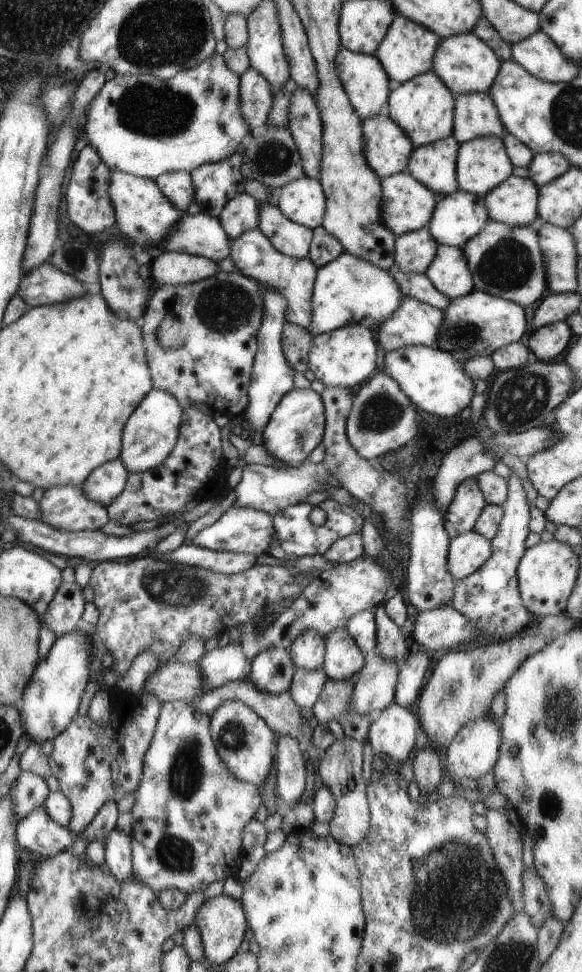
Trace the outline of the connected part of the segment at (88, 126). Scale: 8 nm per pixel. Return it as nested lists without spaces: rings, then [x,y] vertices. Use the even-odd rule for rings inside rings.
[[[211,54],[197,66],[179,70],[172,78],[159,80],[154,75],[115,74],[107,80],[85,110],[82,131],[109,170],[155,180],[165,172],[195,170],[201,164],[219,162],[237,151],[252,131],[239,112],[239,76],[231,72],[221,54]]]

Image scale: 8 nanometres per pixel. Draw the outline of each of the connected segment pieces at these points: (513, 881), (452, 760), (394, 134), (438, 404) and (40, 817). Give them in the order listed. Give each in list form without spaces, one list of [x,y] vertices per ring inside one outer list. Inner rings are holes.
[[[491,809],[485,812],[487,828],[483,830],[491,850],[493,858],[503,874],[507,896],[514,902],[515,910],[520,906],[521,872],[523,872],[522,844],[520,835],[509,819],[499,809]]]
[[[491,715],[481,716],[475,720],[467,720],[455,732],[445,750],[445,770],[454,778],[455,783],[460,778],[477,779],[492,771],[501,744],[499,723]]]
[[[385,111],[362,120],[362,136],[367,166],[380,180],[406,170],[414,147]]]
[[[403,346],[385,354],[383,368],[383,373],[388,374],[413,405],[440,420],[458,417],[474,396],[476,383],[465,374],[463,363],[453,360],[449,351],[429,346]]]
[[[43,806],[33,808],[17,822],[17,839],[21,848],[37,852],[41,857],[53,857],[73,842],[73,834],[68,827],[61,827],[49,818]]]

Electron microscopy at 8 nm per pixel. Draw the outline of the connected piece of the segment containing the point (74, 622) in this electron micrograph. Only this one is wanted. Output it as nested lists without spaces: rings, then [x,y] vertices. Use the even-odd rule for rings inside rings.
[[[62,582],[43,612],[43,624],[58,637],[80,627],[85,600],[76,582]]]

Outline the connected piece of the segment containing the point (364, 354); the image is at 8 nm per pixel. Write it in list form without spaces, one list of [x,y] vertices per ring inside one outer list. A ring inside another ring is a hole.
[[[348,323],[336,330],[313,335],[308,352],[308,369],[323,386],[343,386],[354,391],[376,372],[377,344],[370,328]]]

